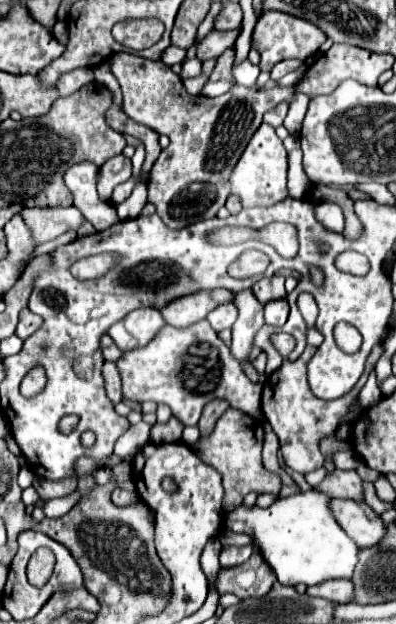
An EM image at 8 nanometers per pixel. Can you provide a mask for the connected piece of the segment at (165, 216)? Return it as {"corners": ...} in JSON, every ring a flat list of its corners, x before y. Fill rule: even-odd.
{"corners":[[119,52,109,60,109,66,123,90,125,114,155,132,167,134,171,140,149,174,149,202,157,208,157,216,173,230,189,228,217,214,229,196,229,174,261,126,263,114,287,102,293,94,293,86,267,90,235,86,219,98,189,96,181,78,163,62]]}

